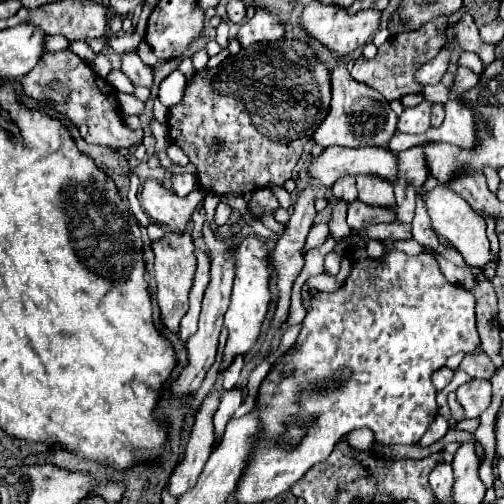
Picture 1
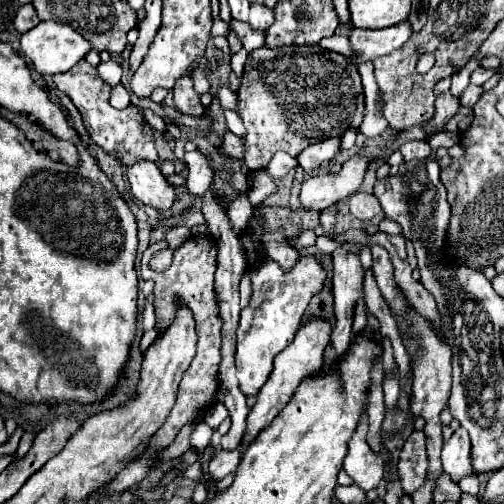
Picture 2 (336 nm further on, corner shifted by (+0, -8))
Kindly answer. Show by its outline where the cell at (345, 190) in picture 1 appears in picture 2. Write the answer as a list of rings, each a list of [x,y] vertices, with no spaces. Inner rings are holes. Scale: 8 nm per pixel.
[[[357,192],[349,198],[349,206],[351,206],[351,214],[361,218],[361,220],[371,220],[377,214],[381,214],[381,204],[373,194],[365,194],[365,192]]]

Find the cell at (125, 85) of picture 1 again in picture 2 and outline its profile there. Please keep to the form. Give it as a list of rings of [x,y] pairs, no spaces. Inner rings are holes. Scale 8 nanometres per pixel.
[[[143,110],[143,114],[145,114],[145,120],[147,120],[147,124],[149,124],[151,128],[155,128],[155,130],[159,130],[159,132],[165,132],[165,130],[167,130],[167,124],[165,124],[165,120],[163,120],[161,116],[153,114],[151,110]]]

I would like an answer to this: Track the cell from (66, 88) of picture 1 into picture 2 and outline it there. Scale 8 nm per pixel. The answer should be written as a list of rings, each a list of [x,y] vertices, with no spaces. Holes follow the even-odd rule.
[[[87,60],[77,62],[69,72],[61,72],[53,76],[57,88],[65,92],[73,104],[77,106],[83,124],[95,144],[105,148],[109,154],[117,156],[123,164],[133,164],[135,160],[157,160],[157,150],[153,142],[153,128],[145,124],[145,118],[141,116],[141,110],[137,106],[127,106],[125,110],[117,110],[109,104],[111,86],[103,82],[97,74],[97,68],[93,68]]]

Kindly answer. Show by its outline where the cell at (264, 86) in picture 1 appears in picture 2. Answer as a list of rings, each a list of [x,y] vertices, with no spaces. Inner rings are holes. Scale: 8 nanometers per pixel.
[[[289,46],[289,48],[259,48],[247,58],[245,74],[239,88],[239,114],[247,128],[245,164],[249,170],[267,168],[277,150],[287,150],[293,158],[311,142],[337,138],[345,130],[359,130],[365,116],[365,94],[357,66],[351,66],[345,56],[323,50],[321,46]]]

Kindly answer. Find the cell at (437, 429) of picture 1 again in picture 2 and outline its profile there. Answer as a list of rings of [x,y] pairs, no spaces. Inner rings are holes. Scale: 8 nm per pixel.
[[[475,474],[466,476],[458,483],[458,485],[461,488],[461,490],[465,493],[477,495],[479,492],[480,483],[477,475]]]

